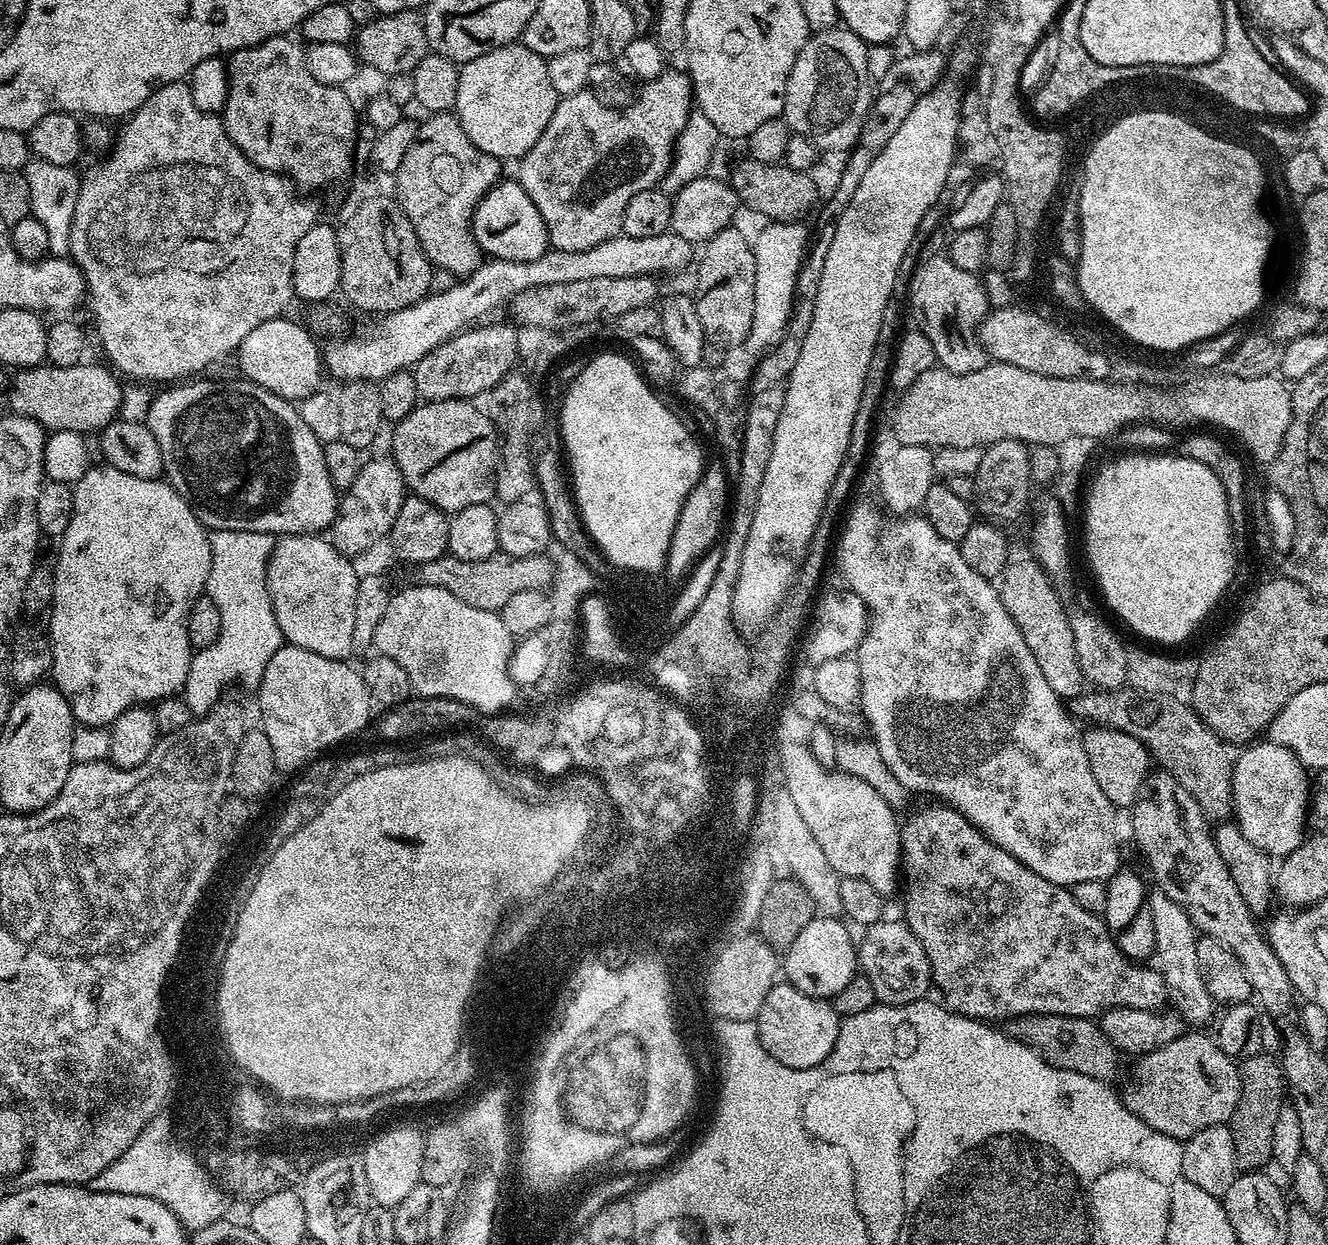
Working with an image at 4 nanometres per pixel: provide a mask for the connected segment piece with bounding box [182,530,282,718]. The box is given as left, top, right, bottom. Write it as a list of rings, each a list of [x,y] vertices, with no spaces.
[[[222,530],[211,533],[212,561],[206,595],[218,606],[222,630],[218,638],[210,646],[199,649],[190,662],[182,699],[188,703],[193,717],[201,718],[213,711],[221,703],[224,687],[236,679],[244,684],[259,685],[266,662],[282,647],[267,586],[267,566],[273,545],[274,536],[270,532]]]

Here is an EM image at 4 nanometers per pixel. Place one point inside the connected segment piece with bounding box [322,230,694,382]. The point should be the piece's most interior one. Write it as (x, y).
(400, 339)

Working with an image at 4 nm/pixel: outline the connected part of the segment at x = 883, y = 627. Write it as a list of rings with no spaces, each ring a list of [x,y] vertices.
[[[856,504],[849,510],[848,517],[844,520],[844,529],[840,532],[836,556],[840,559],[840,572],[844,575],[845,582],[852,587],[851,595],[857,596],[864,603],[870,617],[864,637],[854,649],[854,659],[860,671],[858,708],[864,711],[864,720],[872,731],[871,743],[882,762],[886,762],[890,774],[898,778],[905,793],[917,792],[920,796],[932,796],[928,798],[935,798],[947,807],[956,809],[977,832],[1018,858],[1018,862],[1034,870],[1034,874],[1046,878],[1046,882],[1061,886],[1095,880],[1106,882],[1122,868],[1120,852],[1112,837],[1113,806],[1106,794],[1102,794],[1102,786],[1098,786],[1098,781],[1094,779],[1094,770],[1090,770],[1090,762],[1086,758],[1084,741],[1081,733],[1076,733],[1076,728],[1072,725],[1074,720],[1065,701],[1057,692],[1050,690],[1050,682],[1042,678],[1042,669],[1038,667],[1034,654],[1030,654],[1030,646],[1026,646],[1026,638],[1022,638],[1018,622],[1010,618],[997,585],[978,574],[978,570],[973,570],[966,563],[966,558],[962,558],[959,543],[942,538],[923,514],[904,514],[899,518],[892,518],[884,528],[885,513],[877,508],[872,504]]]

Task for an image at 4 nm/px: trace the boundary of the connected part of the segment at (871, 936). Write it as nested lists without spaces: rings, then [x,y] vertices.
[[[885,918],[876,924],[867,925],[863,929],[864,937],[858,940],[858,968],[874,986],[874,994],[881,1004],[909,1004],[915,1000],[923,1000],[933,987],[930,962],[926,958],[926,950],[920,939],[909,930],[903,919],[891,920]]]

